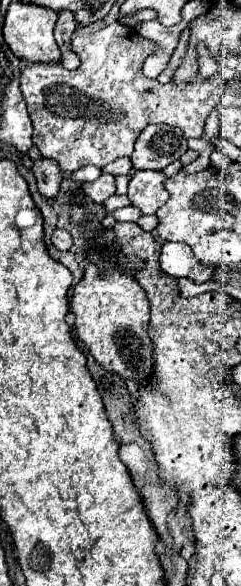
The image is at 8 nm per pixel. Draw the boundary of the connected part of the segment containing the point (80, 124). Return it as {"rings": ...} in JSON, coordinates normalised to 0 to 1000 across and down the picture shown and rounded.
{"rings":[[[461,39],[436,49],[378,60],[311,60],[303,84],[336,97],[336,111],[320,121],[278,121],[261,111],[112,111],[87,121],[87,155],[137,206],[137,244],[162,251],[170,265],[195,271],[228,271],[261,295],[303,295],[353,282],[436,285],[444,278],[535,268],[552,261],[552,247],[577,227],[618,210],[693,210],[718,217],[751,217],[768,234],[834,234],[842,213],[867,189],[900,179],[925,162],[917,135],[876,131],[842,135],[809,128],[793,142],[693,142],[668,145],[643,135],[593,128],[593,108],[618,94],[643,90],[643,73],[568,56],[568,49]]]}

